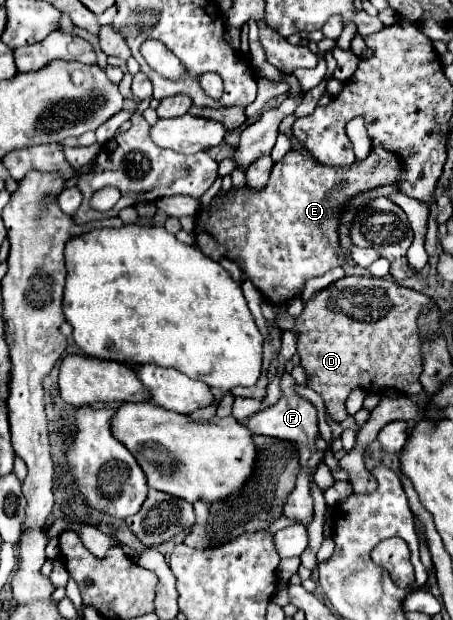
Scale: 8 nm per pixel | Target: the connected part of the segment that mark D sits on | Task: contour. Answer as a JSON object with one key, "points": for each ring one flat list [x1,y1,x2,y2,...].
{"points":[[343,277,307,301,297,319,287,312,279,315,277,325,283,331,293,329,299,333,297,353,301,357,301,365,309,373,309,387,323,397,329,417,333,421,343,421,343,403,355,387,363,387,373,393,381,393,381,389,399,389,405,395,415,395,423,389,419,383,419,375,423,371,423,339,419,335,417,321,427,307,433,307,431,303,433,299,429,295,397,285,389,279]]}

